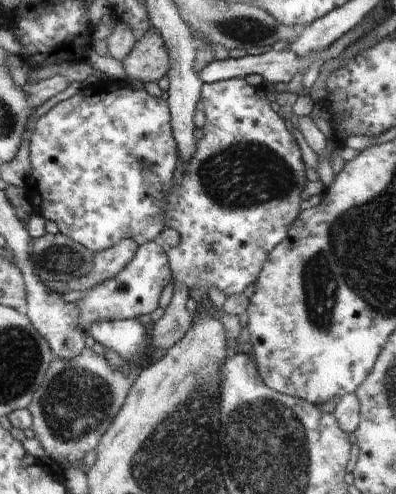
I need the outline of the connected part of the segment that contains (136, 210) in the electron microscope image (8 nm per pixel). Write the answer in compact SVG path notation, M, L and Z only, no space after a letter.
M105 78L97 86L82 87L78 94L56 104L48 104L37 115L34 127L29 142L31 162L31 172L27 182L29 193L36 211L40 212L44 218L56 222L60 233L89 248L94 253L107 251L124 239L132 239L138 246L150 241L159 241L160 233L165 229L165 207L173 186L172 176L174 176L177 159L176 144L171 129L171 114L164 94L156 97L150 95L146 89L133 90L125 86L121 79L106 80Z

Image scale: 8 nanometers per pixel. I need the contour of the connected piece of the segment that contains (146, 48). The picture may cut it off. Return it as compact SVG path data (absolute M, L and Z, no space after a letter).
M155 29L145 32L122 62L126 78L136 78L144 84L158 82L169 69L169 54L160 33Z

